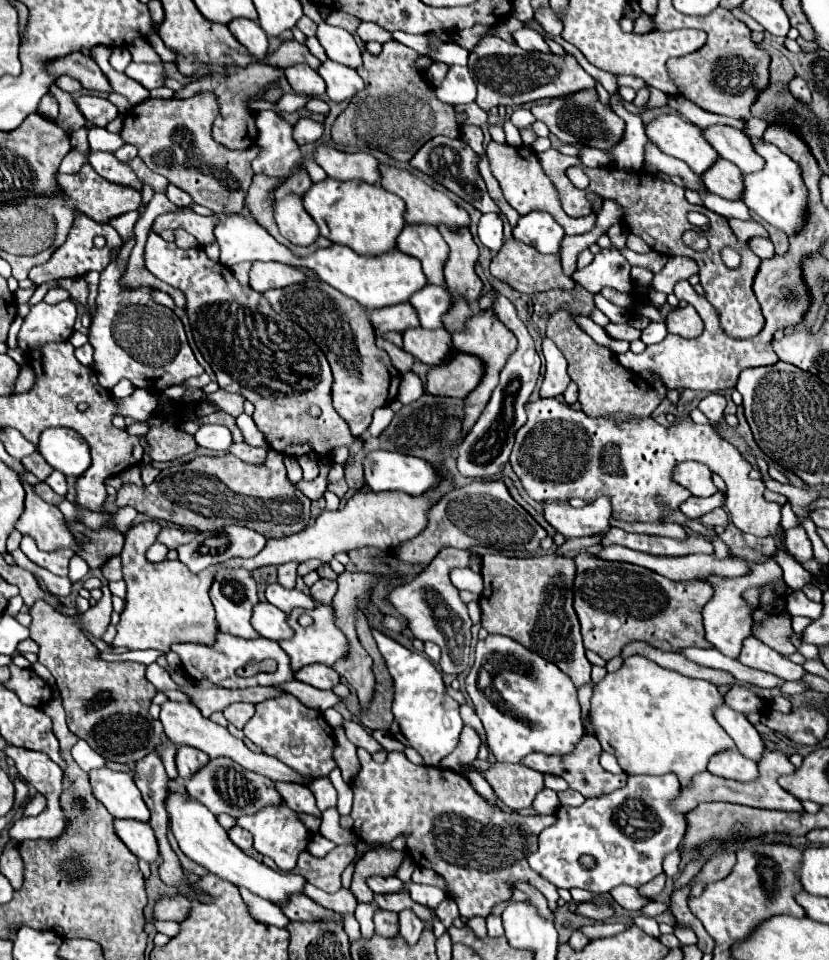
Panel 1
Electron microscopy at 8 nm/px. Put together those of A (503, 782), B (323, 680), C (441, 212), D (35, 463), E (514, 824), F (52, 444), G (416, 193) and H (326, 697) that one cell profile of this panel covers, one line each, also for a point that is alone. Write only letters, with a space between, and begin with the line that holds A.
A
B
C G
D
E
F
H

